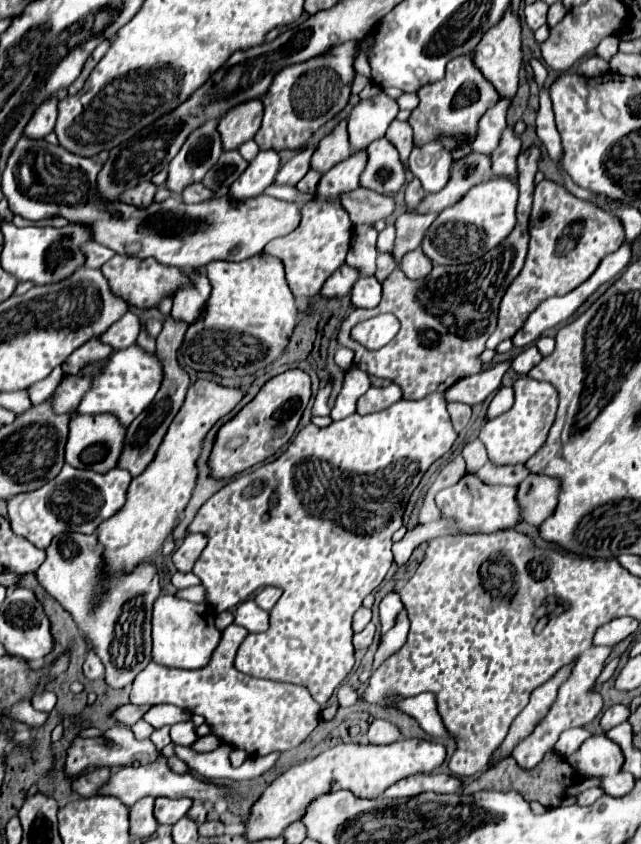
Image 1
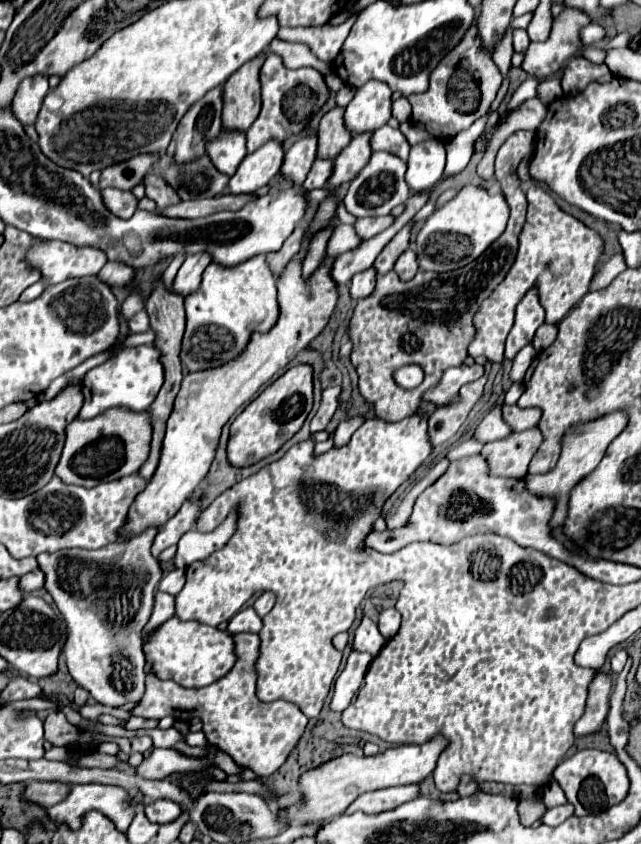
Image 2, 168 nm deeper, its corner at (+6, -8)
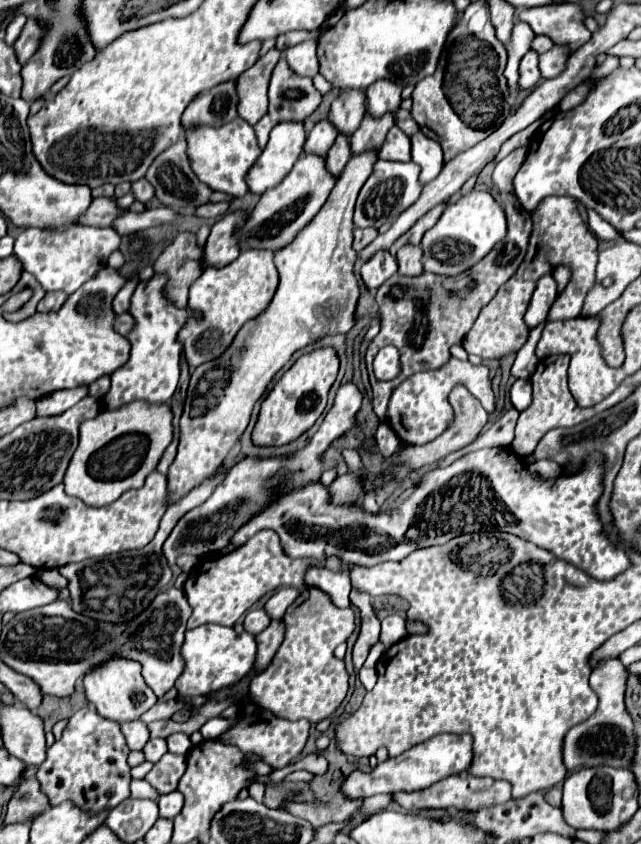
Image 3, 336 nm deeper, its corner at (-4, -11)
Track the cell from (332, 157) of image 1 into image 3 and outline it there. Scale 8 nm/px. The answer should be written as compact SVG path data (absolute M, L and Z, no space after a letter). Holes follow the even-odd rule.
M342 88L338 98L332 102L328 118L338 128L340 134L352 136L352 132L360 126L366 110L368 110L368 104L364 100L364 90Z

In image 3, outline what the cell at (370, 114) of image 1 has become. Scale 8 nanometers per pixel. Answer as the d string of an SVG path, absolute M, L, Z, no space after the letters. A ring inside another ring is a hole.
M376 80L366 88L368 112L372 116L382 116L386 112L396 112L400 108L400 84L392 84L392 80Z

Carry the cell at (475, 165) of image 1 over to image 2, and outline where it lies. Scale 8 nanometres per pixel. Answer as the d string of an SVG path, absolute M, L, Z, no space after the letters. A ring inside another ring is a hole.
M382 215L382 217L366 217L366 219L358 219L356 221L356 231L360 237L364 239L370 239L378 233L382 233L384 229L388 229L392 223L394 223L394 215Z

